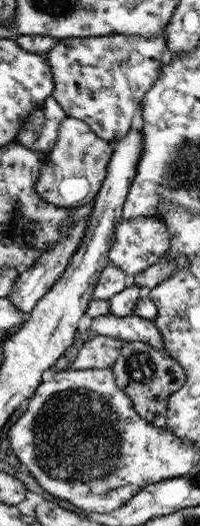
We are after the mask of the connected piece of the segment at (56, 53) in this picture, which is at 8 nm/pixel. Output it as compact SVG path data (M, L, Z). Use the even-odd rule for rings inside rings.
M166 28L155 38L115 34L109 36L90 36L76 39L58 39L57 44L46 52L54 75L53 97L63 107L67 117L78 117L97 133L102 140L113 142L121 140L137 121L138 113L145 103L147 91L162 74L162 68L171 56L167 45Z

